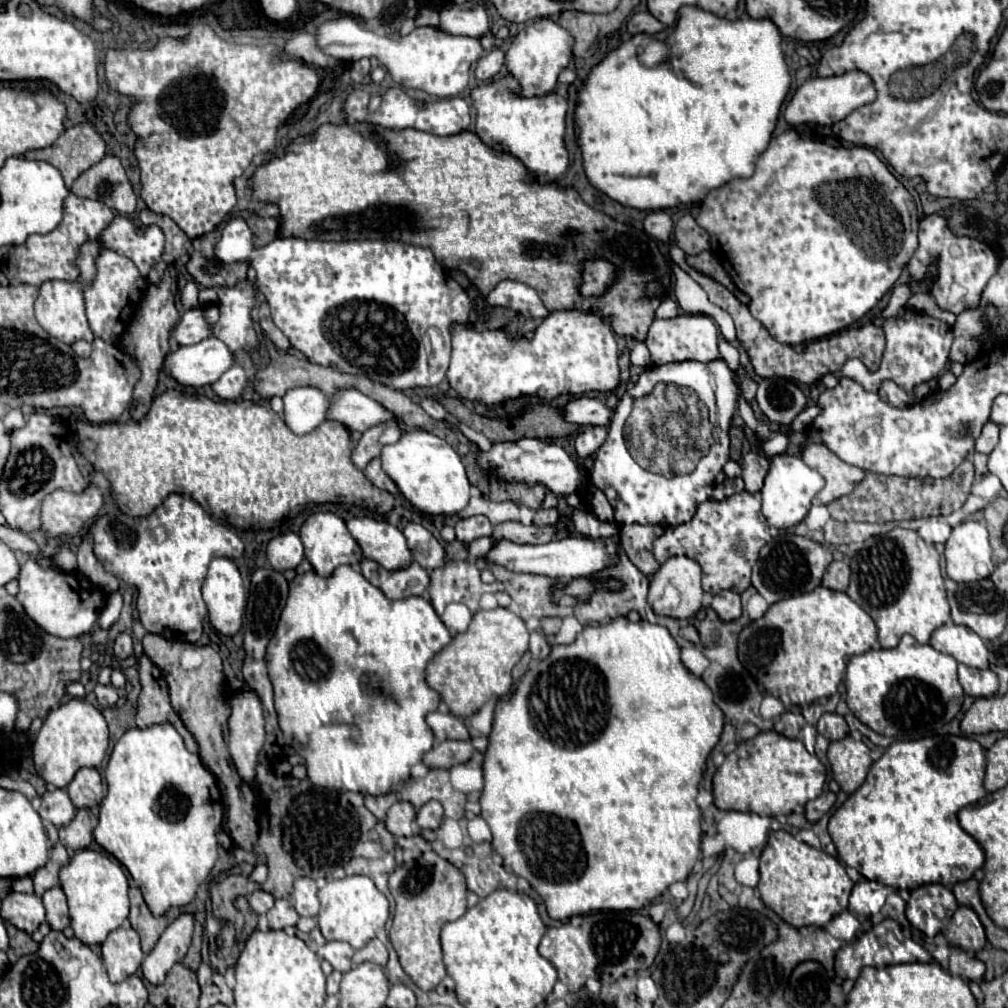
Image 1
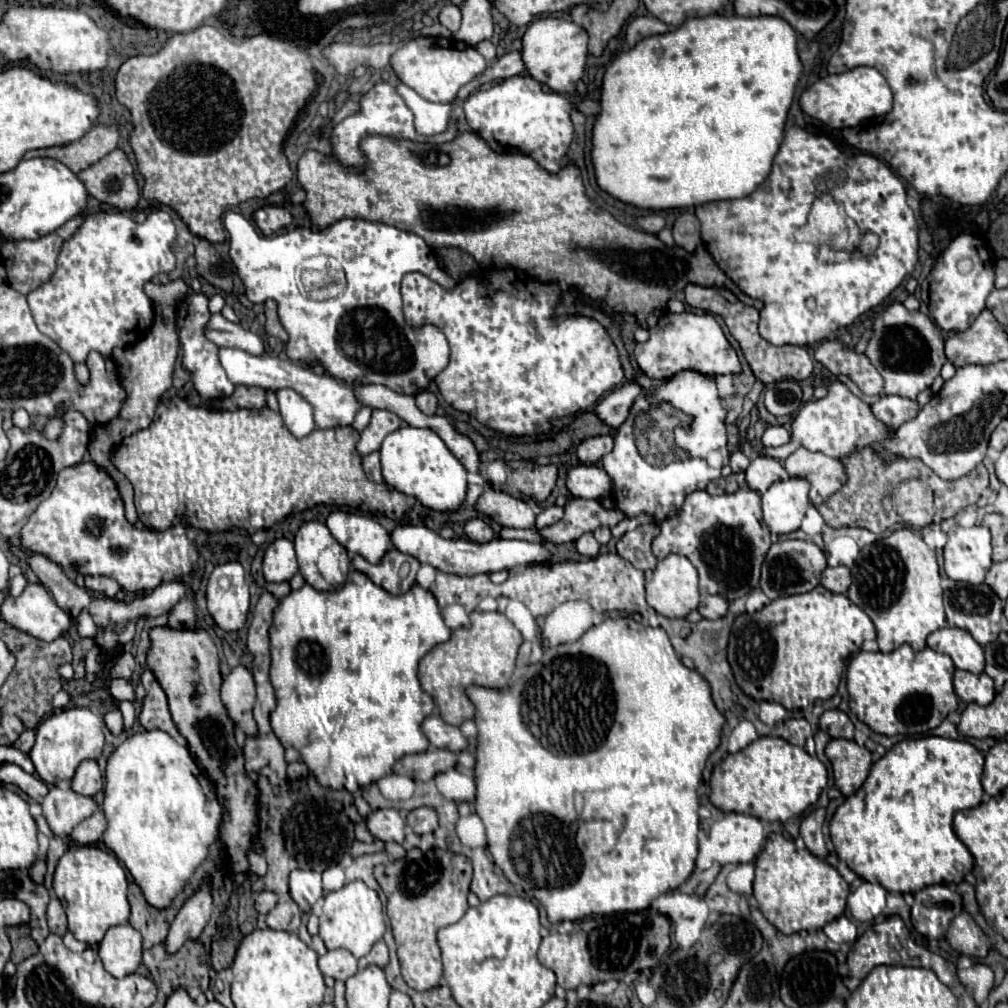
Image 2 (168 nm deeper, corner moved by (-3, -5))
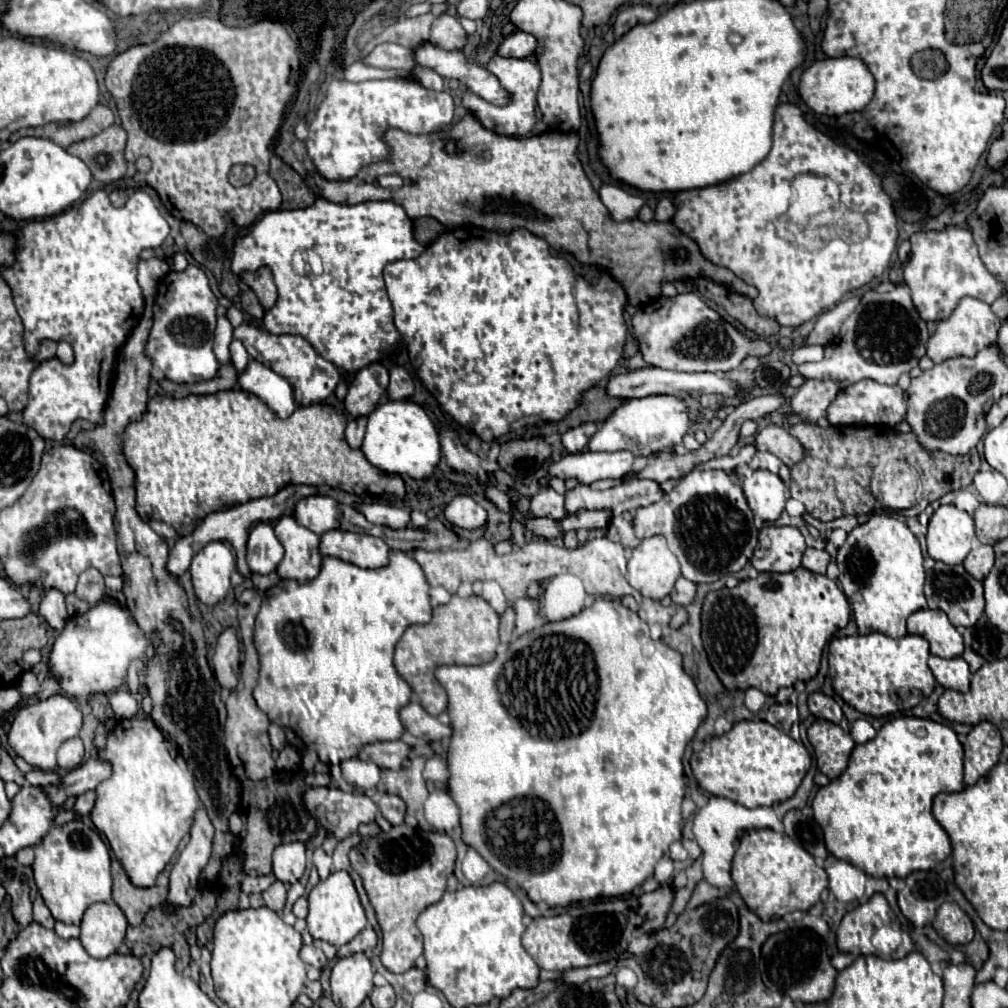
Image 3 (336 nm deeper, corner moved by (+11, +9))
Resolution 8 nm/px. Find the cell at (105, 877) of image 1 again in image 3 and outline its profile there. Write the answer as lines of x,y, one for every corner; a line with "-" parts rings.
82,818
56,824
34,848
34,882
52,916
66,924
80,924
86,908
112,900
110,852
102,836

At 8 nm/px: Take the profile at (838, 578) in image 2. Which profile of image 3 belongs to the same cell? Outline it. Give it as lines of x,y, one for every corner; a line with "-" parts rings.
806,548
802,556
802,566
808,568
810,572
816,574
826,574
826,566
830,562
830,556
826,550
816,550
816,548

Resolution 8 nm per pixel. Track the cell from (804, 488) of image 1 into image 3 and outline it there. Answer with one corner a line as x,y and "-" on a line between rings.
754,470
750,476
744,478
742,488
754,516
762,518
764,522
774,522
782,514
788,500
788,488
780,480
780,476
768,470

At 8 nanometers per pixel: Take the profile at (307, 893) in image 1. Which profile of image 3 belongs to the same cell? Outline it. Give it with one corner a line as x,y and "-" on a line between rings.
302,842
280,844
272,856
272,872
276,880
284,884
294,884
306,870
306,846

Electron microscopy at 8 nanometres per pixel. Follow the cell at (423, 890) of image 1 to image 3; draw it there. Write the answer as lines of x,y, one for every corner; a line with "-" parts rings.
404,824
398,832
380,832
374,838
364,838
348,856
352,868
362,878
364,890
382,928
382,964
396,974
410,970
416,958
422,956
422,934
416,928
416,918
424,908
442,898
446,880
454,870
456,846
452,838

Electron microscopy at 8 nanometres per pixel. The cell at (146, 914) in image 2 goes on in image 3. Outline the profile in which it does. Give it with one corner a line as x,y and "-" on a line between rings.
114,858
112,860
112,878
114,878
114,888
112,888
112,900
122,908
122,912
128,918
130,926
138,926
144,918
144,914
166,902
168,898
168,874
170,874
172,862
166,866
166,870
158,876
156,884
152,888
138,888
134,886
122,864

